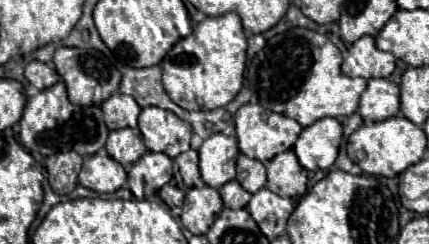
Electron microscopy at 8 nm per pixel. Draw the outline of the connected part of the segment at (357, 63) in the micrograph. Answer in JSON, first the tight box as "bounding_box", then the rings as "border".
{"bounding_box":[341,35,395,77],"border":[[[365,35],[349,47],[349,55],[341,69],[349,77],[389,77],[395,69],[395,57],[391,53],[379,51],[373,43],[373,37]]]}

